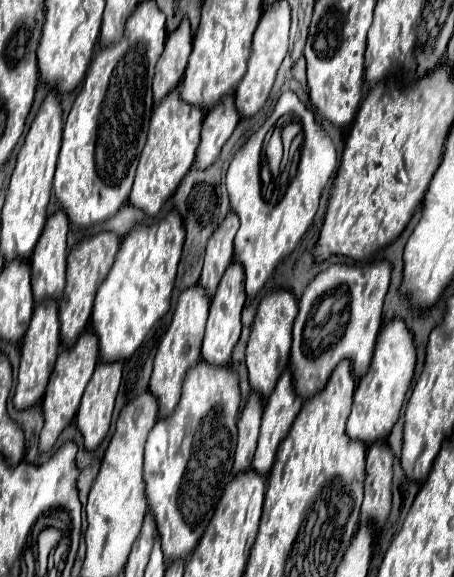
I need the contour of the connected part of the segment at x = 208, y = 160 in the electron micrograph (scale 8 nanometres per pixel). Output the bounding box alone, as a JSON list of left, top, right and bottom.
[194,96,240,170]

